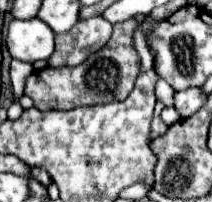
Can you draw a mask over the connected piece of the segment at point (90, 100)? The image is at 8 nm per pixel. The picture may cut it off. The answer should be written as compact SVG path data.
M126 20L120 24L114 24L112 38L104 48L90 54L82 64L78 66L64 66L64 68L44 68L36 70L26 78L24 94L28 94L34 100L34 106L38 110L72 110L78 106L94 106L104 104L112 100L124 100L138 78L140 68L140 56L134 48L134 30L138 28L136 20Z

